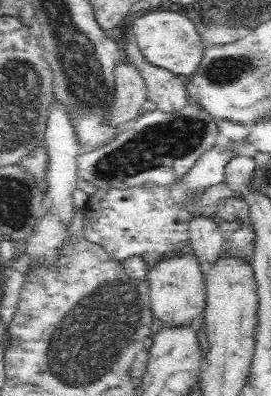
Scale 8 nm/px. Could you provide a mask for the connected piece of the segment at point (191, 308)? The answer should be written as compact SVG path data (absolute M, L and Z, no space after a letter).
M185 253L166 258L150 266L146 276L149 283L151 313L154 319L162 322L161 326L187 326L203 315L206 305L206 286L201 264L192 253Z

